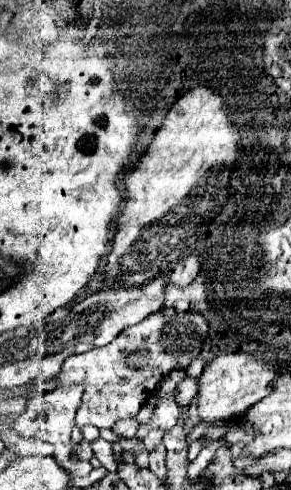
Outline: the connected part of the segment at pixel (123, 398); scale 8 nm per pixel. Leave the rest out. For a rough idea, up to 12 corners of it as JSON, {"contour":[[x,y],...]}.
{"contour":[[160,309],[106,347],[72,355],[76,425],[134,417],[202,351],[200,311]]}

